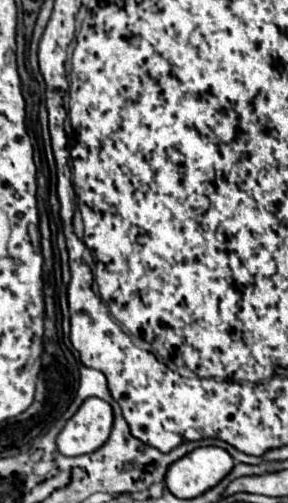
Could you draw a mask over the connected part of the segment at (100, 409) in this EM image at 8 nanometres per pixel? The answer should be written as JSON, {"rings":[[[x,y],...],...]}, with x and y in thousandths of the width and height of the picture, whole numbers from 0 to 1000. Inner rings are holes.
{"rings":[[[306,789],[278,813],[229,837],[194,869],[201,897],[229,909],[333,897],[375,873],[389,853],[389,809],[340,789]]]}

